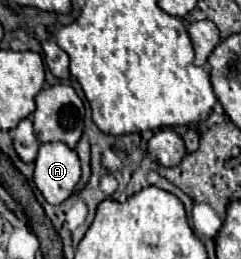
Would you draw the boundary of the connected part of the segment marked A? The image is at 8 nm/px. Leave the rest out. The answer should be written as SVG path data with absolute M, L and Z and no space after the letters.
M42 143L40 151L38 151L38 159L34 163L36 163L34 183L36 183L38 191L44 195L44 199L48 203L62 205L74 193L74 187L82 175L80 157L78 157L76 149L66 147L66 143Z

